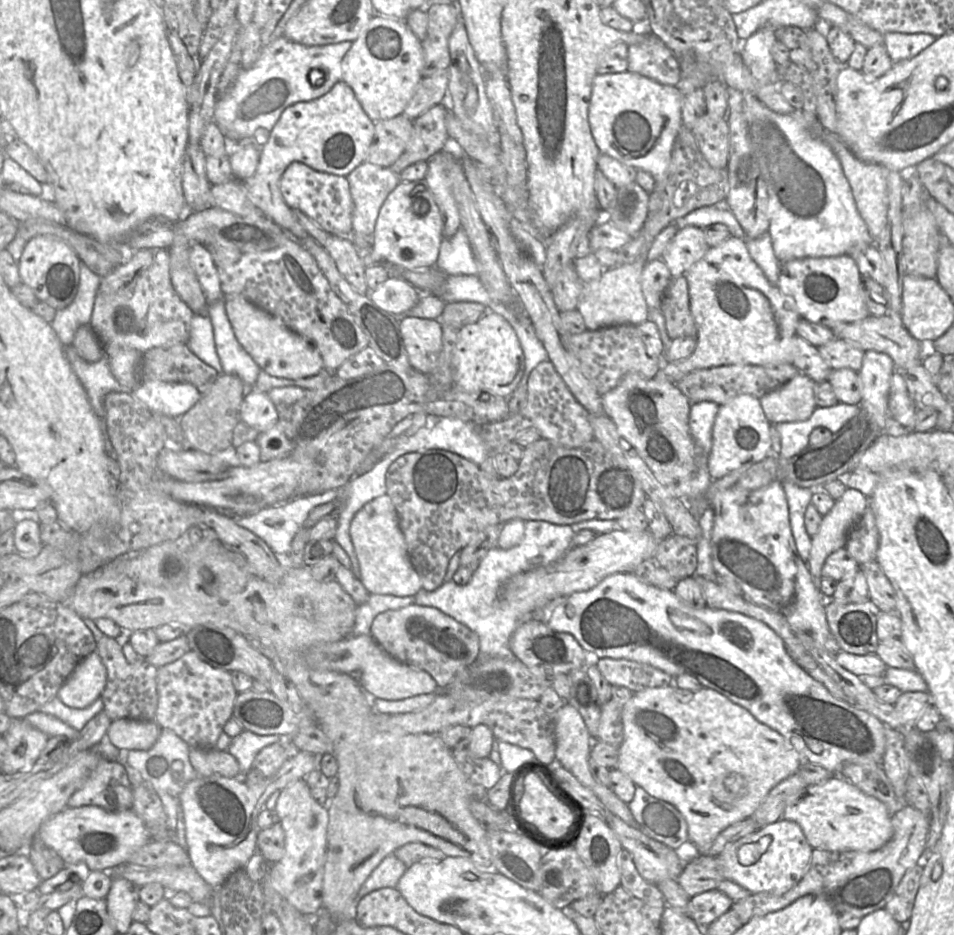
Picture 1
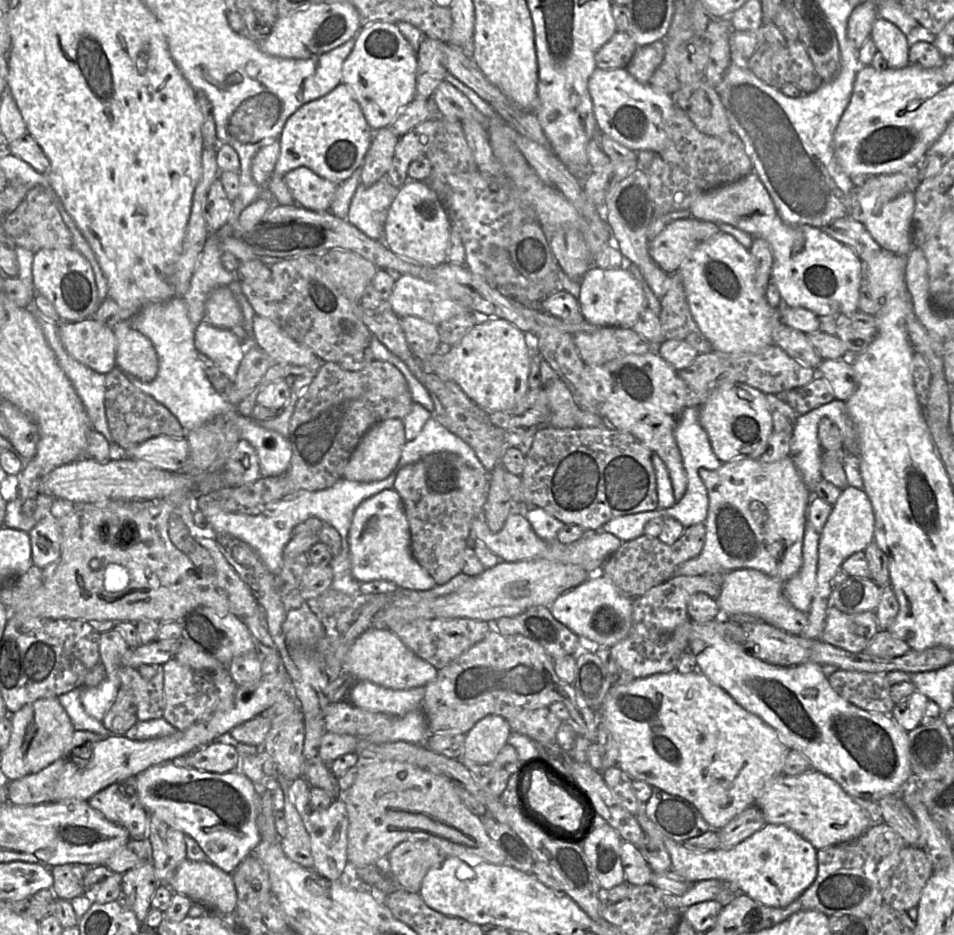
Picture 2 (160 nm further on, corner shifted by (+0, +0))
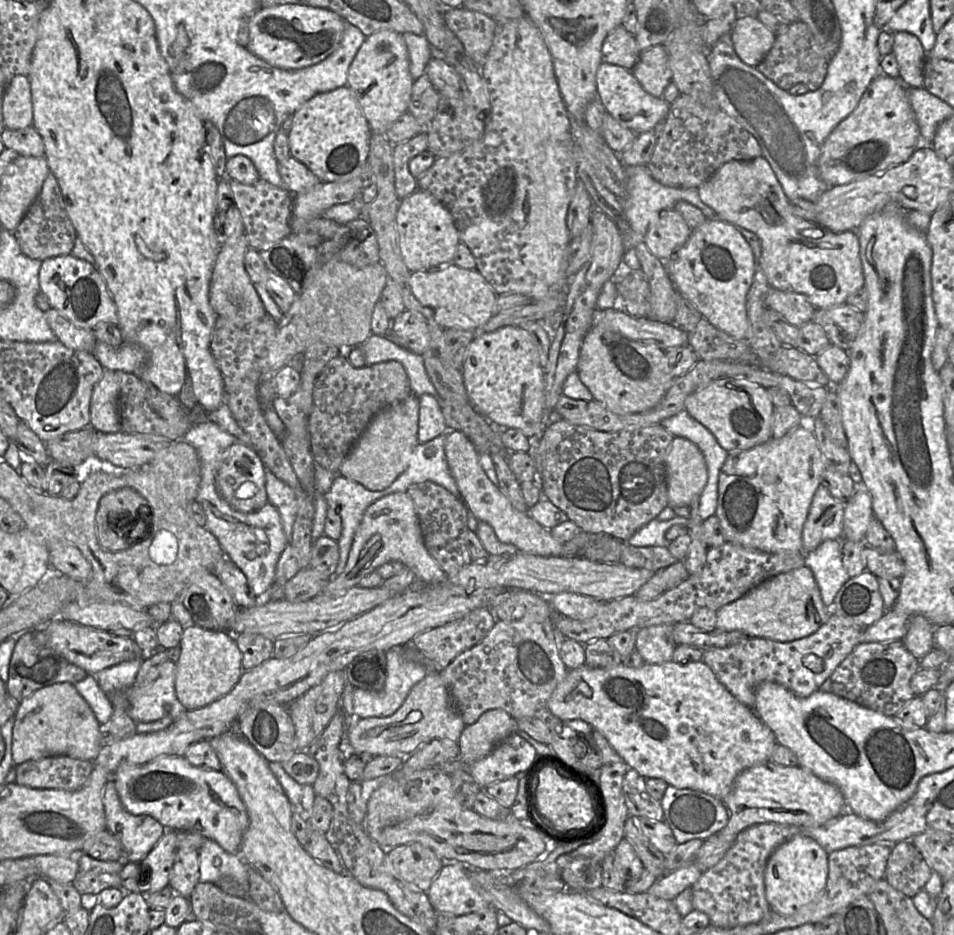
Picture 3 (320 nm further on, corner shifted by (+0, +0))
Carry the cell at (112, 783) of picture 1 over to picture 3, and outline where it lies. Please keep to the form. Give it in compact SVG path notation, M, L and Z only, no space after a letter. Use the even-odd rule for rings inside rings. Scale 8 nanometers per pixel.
M113 779L108 780L105 784L102 800L106 829L119 840L123 850L122 861L140 862L163 837L167 831L166 828L151 816L133 815L129 813L122 805Z

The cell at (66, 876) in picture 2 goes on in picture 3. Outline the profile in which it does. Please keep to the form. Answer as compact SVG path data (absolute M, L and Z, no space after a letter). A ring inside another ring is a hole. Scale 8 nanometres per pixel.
M80 853L77 861L77 874L71 884L80 894L98 895L106 888L120 888L124 861L101 861L85 853Z

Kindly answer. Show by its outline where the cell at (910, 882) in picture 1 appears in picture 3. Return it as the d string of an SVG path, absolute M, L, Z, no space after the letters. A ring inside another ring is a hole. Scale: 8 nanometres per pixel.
M900 841L891 847L885 879L894 889L913 898L924 888L931 873L932 869L910 841Z

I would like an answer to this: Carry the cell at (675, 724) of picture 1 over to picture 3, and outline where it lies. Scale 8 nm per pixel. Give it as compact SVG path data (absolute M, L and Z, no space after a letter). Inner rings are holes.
M674 661L660 664L643 663L638 668L622 664L607 668L590 668L582 665L568 670L565 678L557 685L546 704L547 708L562 721L580 719L589 723L594 730L603 734L622 759L644 778L659 778L677 789L692 789L723 800L731 790L735 779L744 770L771 760L771 754L778 744L772 730L750 708L740 703L719 682L714 672L703 662L677 663Z

